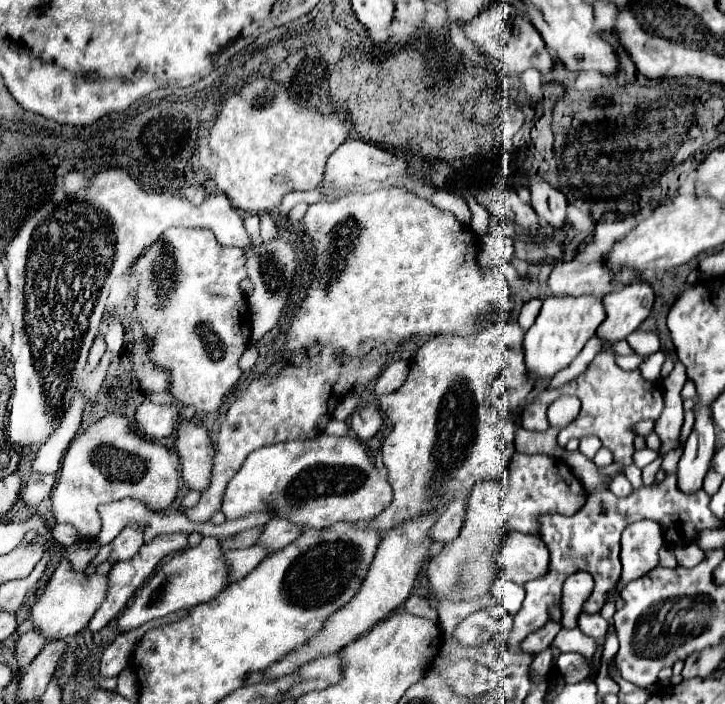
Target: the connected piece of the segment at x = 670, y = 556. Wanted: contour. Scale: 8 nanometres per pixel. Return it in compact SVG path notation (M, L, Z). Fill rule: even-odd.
M662 547L660 549L660 565L668 567L668 569L676 569L678 567L678 561L676 561L674 551L670 547Z

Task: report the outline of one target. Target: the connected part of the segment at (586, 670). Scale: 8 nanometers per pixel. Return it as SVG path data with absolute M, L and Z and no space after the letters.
M562 653L556 667L566 683L578 683L590 675L590 665L586 665L580 653Z

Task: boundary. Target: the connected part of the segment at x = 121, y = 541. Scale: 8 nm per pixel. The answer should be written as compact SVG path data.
M126 525L120 535L112 541L112 561L126 561L130 557L134 557L138 553L138 549L142 547L144 537L142 537L142 529L138 529L138 525Z

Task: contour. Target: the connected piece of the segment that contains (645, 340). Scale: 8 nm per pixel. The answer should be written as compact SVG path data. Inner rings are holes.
M634 331L630 337L626 337L626 341L638 355L644 355L644 357L660 349L660 341L654 331Z

